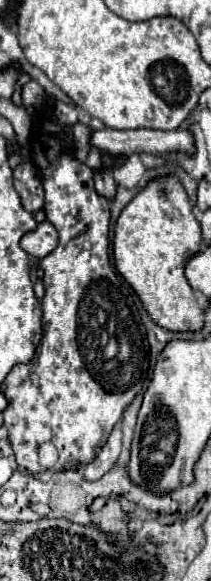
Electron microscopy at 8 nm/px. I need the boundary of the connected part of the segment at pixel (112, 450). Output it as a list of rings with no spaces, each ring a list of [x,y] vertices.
[[[116,427],[112,431],[112,435],[108,437],[106,445],[102,447],[100,455],[90,465],[84,467],[84,479],[96,481],[116,465],[116,459],[120,455],[120,441],[122,441],[122,431],[120,431],[120,427]]]

